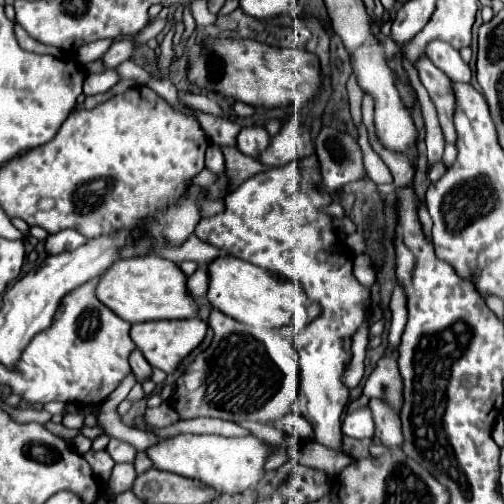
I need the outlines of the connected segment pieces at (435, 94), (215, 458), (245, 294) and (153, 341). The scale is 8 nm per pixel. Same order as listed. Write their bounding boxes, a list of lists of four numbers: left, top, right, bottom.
[[417,58,457,144],[145,434,271,494],[207,256,307,328],[131,318,207,374]]

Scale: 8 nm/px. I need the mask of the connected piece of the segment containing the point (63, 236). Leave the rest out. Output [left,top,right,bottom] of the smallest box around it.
[45,230,87,254]

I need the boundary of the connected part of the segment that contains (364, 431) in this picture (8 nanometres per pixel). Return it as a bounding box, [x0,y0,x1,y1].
[343,408,373,438]

